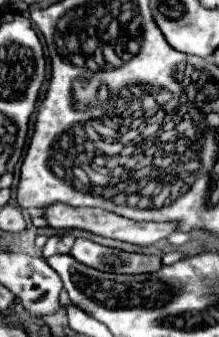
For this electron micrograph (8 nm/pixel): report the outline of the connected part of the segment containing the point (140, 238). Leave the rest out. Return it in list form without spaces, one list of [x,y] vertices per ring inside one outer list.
[[[63,203],[49,205],[47,209],[43,209],[43,219],[47,221],[47,225],[51,225],[55,229],[85,229],[85,231],[91,231],[101,237],[111,237],[111,239],[127,241],[127,243],[135,243],[135,245],[153,245],[159,239],[165,239],[179,229],[179,225],[175,225],[175,221],[171,221],[171,223],[139,223],[139,221],[131,221],[121,215],[115,215],[111,211],[105,211],[105,209],[71,207],[71,205],[63,205]]]

